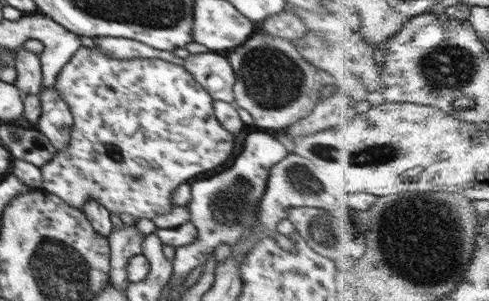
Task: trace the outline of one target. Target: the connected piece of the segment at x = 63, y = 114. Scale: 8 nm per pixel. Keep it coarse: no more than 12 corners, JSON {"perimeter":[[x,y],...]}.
{"perimeter":[[55,86],[39,95],[38,131],[62,153],[73,115]]}

